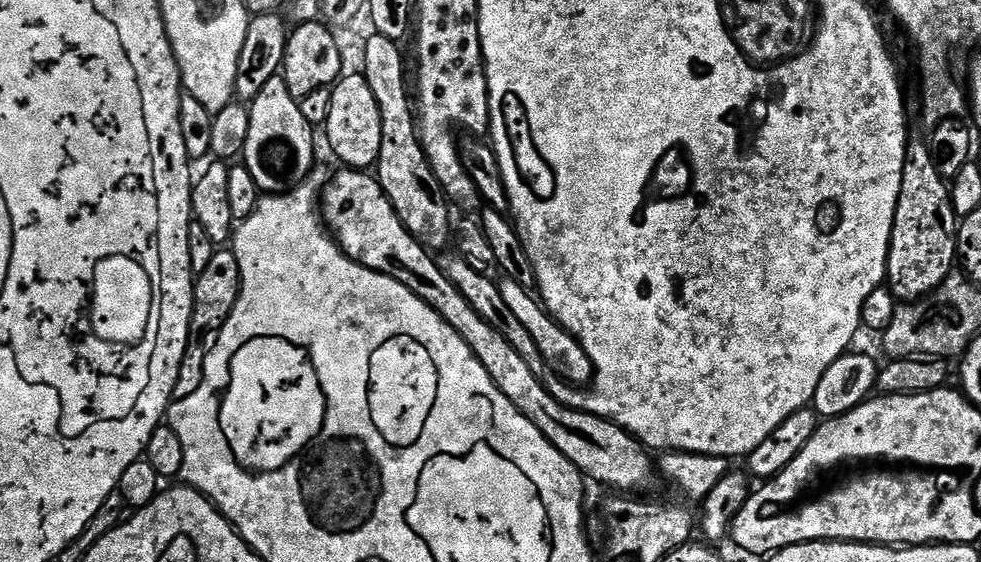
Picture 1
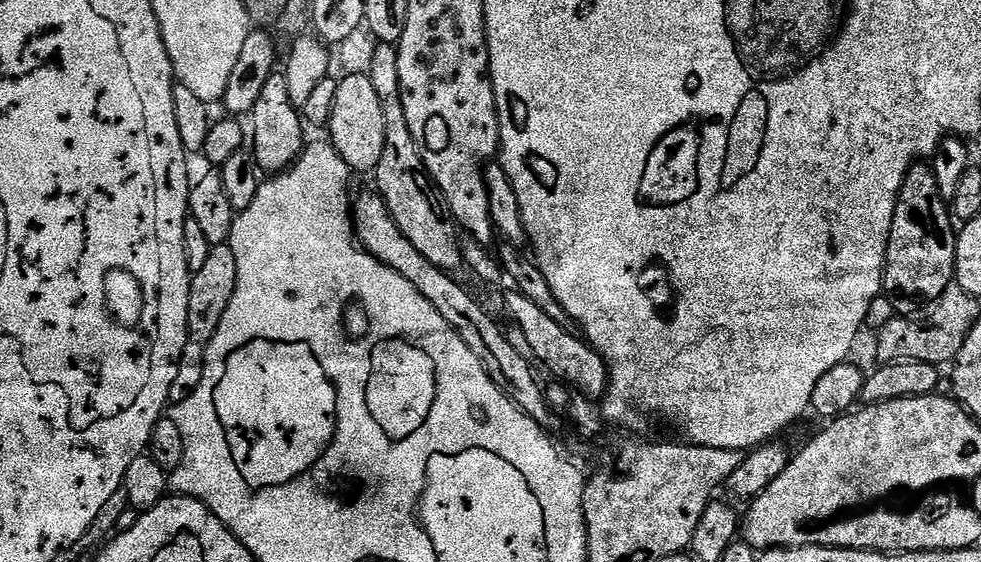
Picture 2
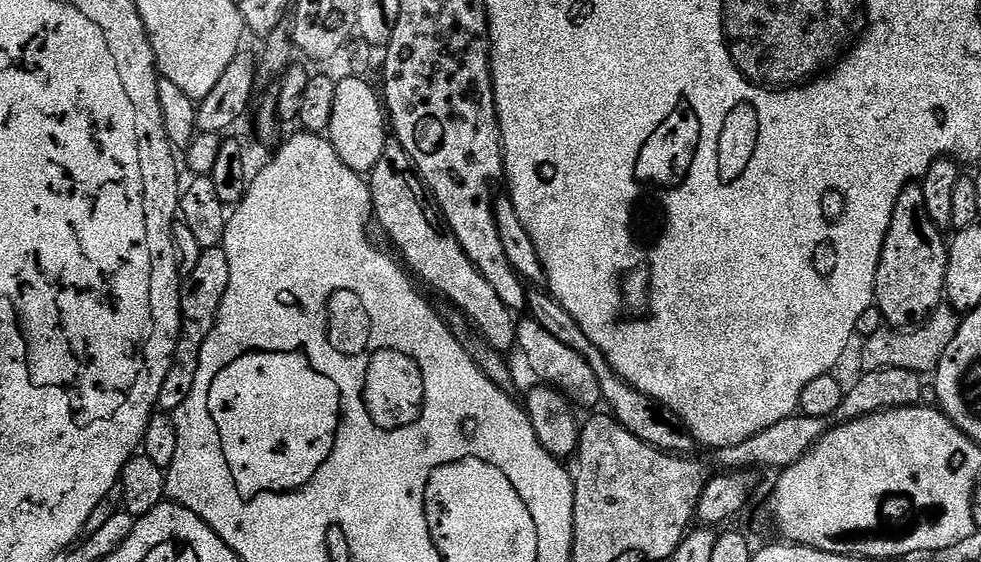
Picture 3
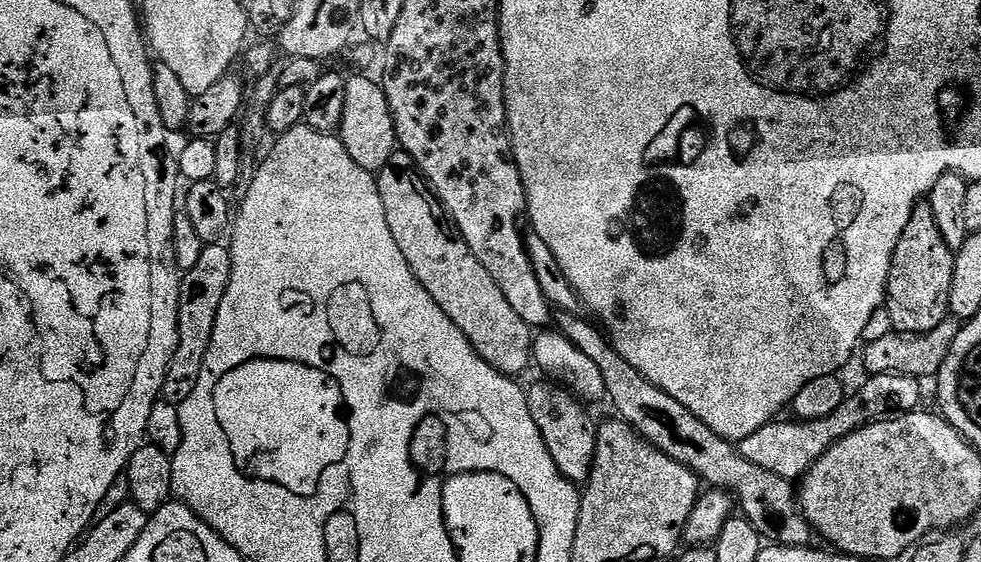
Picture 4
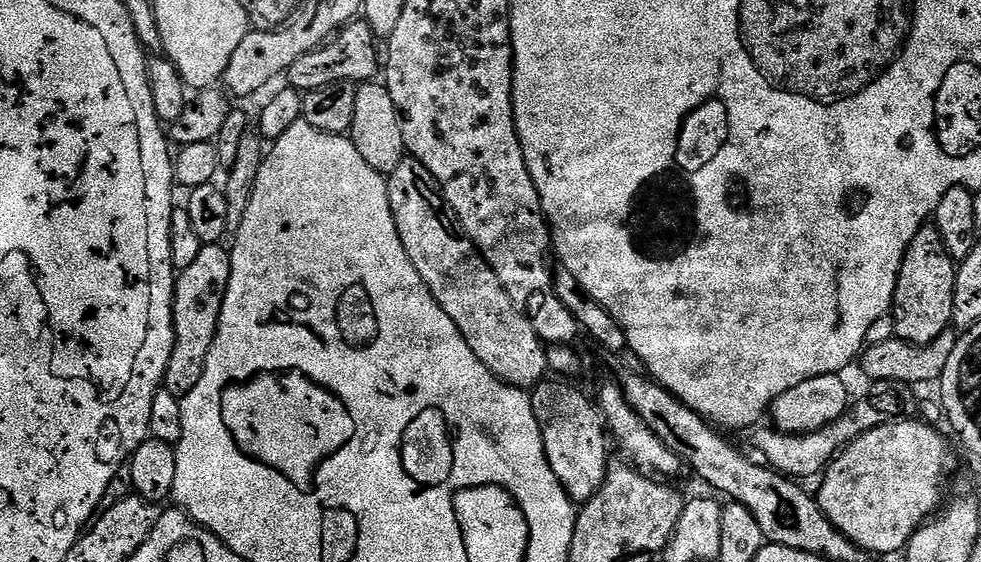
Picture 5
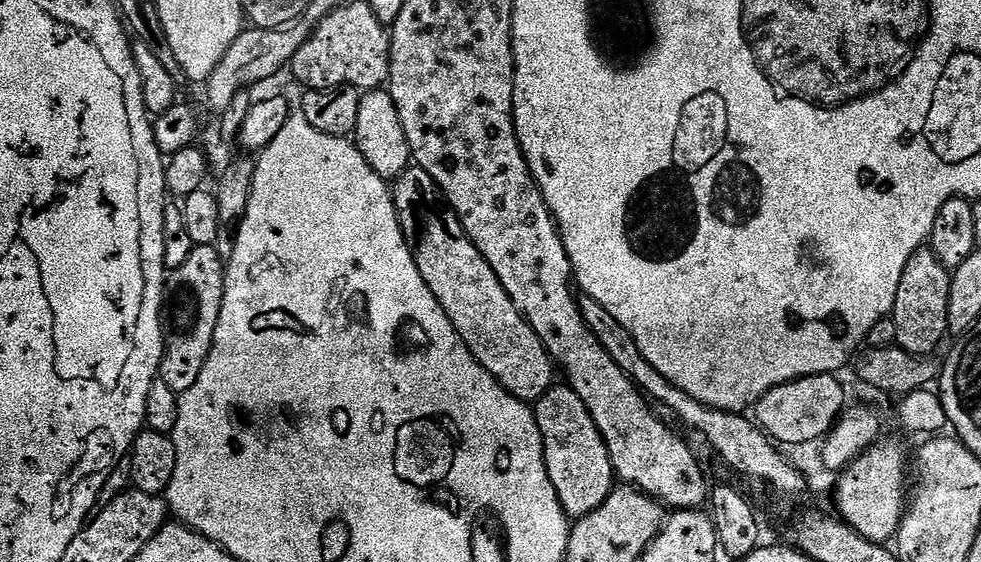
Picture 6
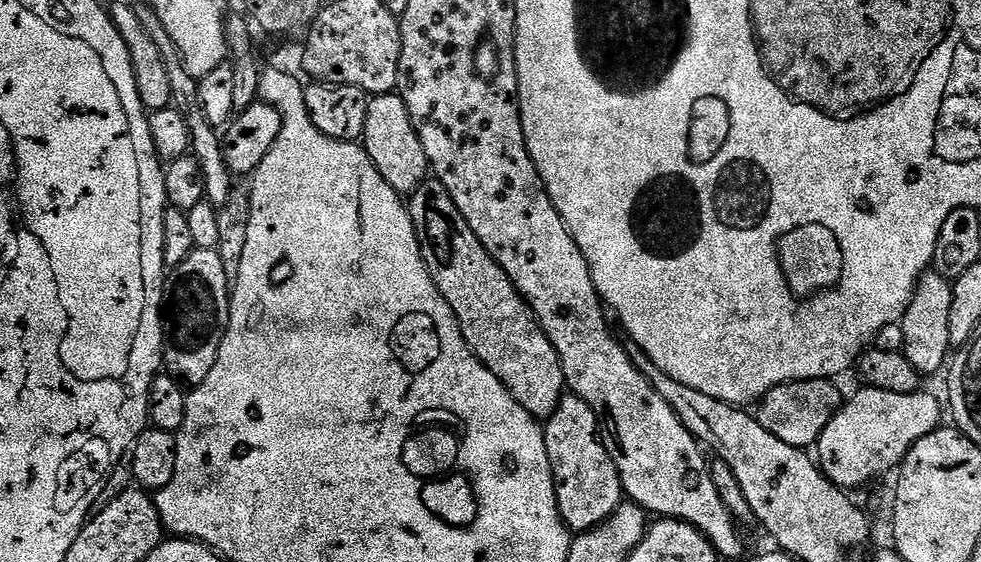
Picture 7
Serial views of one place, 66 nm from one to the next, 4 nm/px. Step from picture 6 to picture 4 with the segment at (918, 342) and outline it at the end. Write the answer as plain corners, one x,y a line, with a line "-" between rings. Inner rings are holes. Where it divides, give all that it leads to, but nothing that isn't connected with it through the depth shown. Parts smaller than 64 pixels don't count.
928,202
917,204
895,247
885,292
885,310
900,333
928,333
949,317
950,286
953,285
955,253
941,236
935,209

